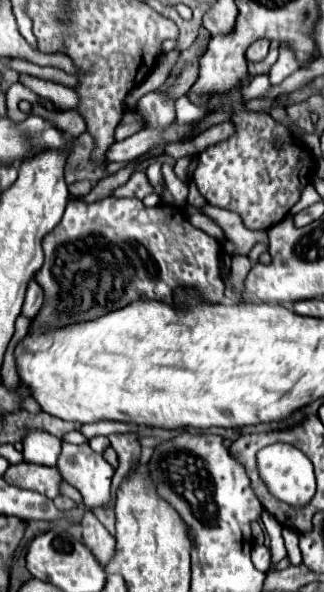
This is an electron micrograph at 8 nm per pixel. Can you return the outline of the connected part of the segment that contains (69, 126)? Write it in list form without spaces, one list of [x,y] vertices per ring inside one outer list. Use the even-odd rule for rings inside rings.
[[[32,104],[32,112],[41,116],[43,119],[54,123],[60,129],[72,137],[77,138],[86,132],[86,125],[81,114],[75,109],[66,111],[48,111],[44,107]]]

